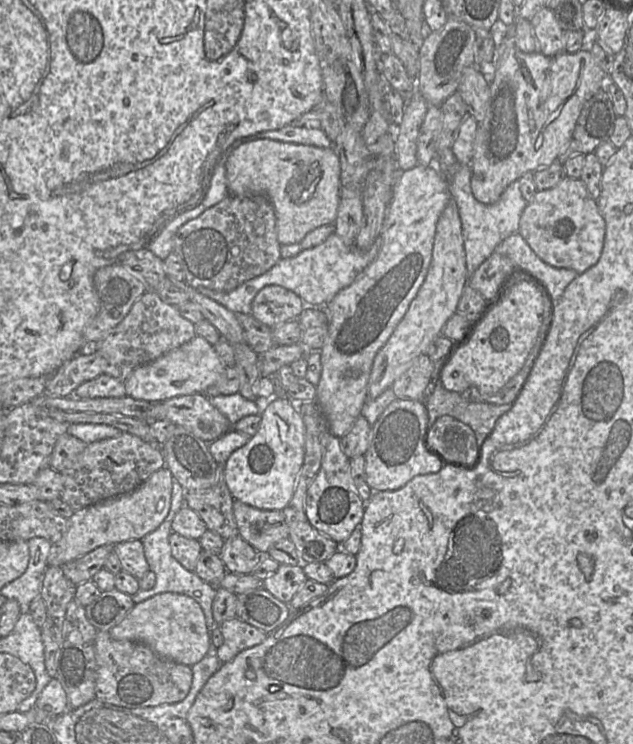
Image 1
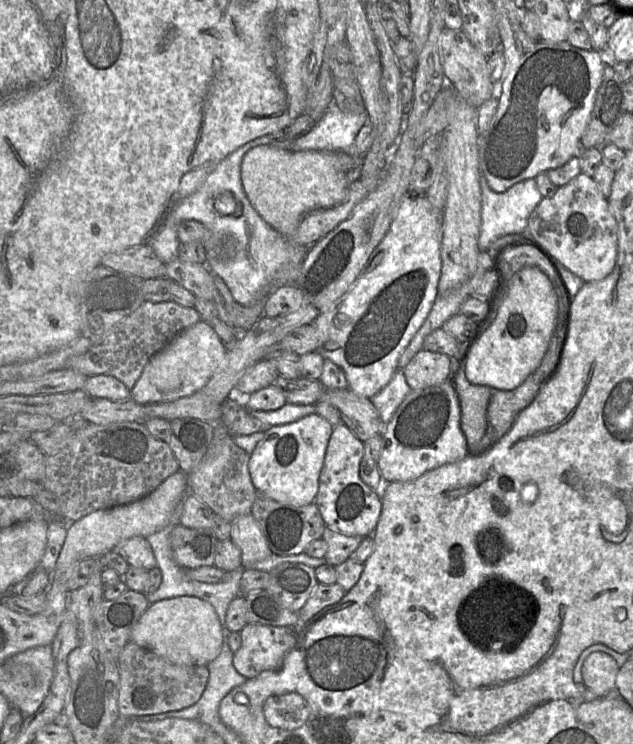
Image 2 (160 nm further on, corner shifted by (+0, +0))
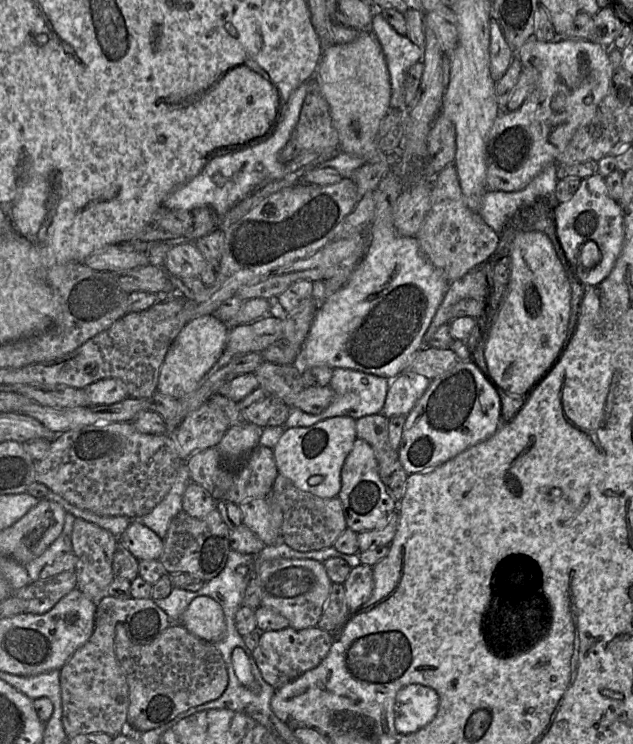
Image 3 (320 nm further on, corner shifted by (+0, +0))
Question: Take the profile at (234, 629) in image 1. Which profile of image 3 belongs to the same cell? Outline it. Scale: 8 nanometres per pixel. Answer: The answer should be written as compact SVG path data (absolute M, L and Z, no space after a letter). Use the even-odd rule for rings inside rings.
M289 626L282 630L265 631L262 632L257 647L252 651L253 658L264 681L279 688L317 667L329 653L335 635L317 626L306 629Z

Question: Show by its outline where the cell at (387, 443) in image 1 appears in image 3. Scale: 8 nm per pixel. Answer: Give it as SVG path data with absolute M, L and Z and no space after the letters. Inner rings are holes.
M472 359L461 360L445 373L431 380L425 393L406 415L401 444L397 449L399 461L409 475L431 470L493 436L501 426L499 389Z

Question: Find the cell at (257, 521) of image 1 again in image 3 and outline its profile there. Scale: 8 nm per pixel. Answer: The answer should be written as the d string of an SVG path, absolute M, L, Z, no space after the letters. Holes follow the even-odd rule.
M281 475L274 481L268 502L271 513L273 503L279 505L282 511L280 541L296 551L318 551L332 547L337 538L347 530L342 501L338 497L320 498L300 490Z

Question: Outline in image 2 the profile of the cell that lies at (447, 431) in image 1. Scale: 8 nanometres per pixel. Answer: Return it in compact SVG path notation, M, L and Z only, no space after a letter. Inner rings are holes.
M555 267L554 272L561 286L556 290L558 314L549 347L539 367L514 390L499 390L470 383L465 376L463 363L452 379L461 407L461 429L467 440L470 455L476 455L477 450L486 452L510 430L518 414L534 400L542 385L553 375L558 366L568 334L572 299L566 290L557 267Z

